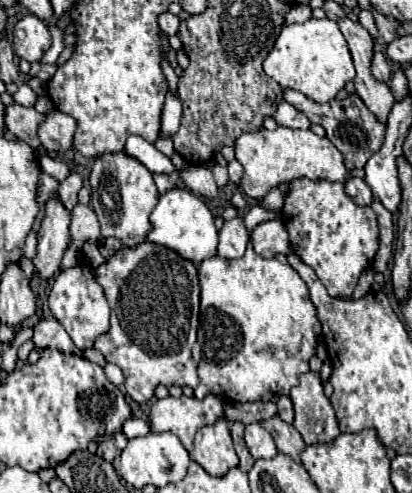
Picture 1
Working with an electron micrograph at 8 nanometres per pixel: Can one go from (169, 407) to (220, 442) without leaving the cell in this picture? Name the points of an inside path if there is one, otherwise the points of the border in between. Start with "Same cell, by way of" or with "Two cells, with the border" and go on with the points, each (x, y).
Two cells, with the border (190, 454), (193, 452), (195, 435), (198, 433), (198, 430), (201, 430), (204, 426), (213, 426), (218, 420), (225, 419)

